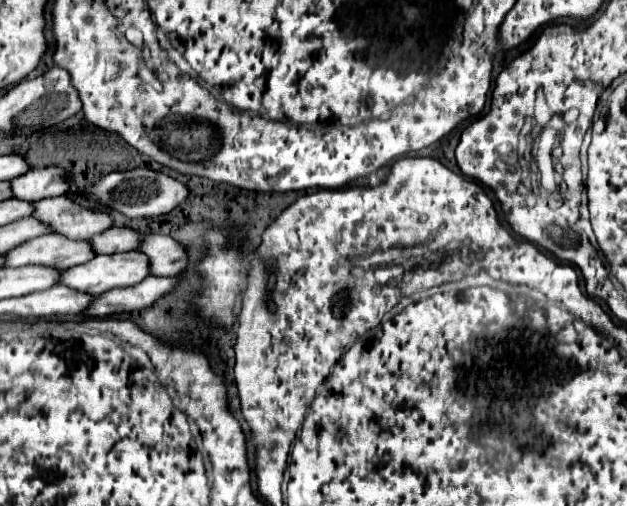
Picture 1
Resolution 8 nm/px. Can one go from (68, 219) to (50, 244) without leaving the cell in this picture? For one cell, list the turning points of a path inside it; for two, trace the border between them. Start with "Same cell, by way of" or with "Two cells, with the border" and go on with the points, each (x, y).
Two cells, with the border (53, 233), (58, 233), (59, 235), (70, 237), (72, 240), (89, 240)

